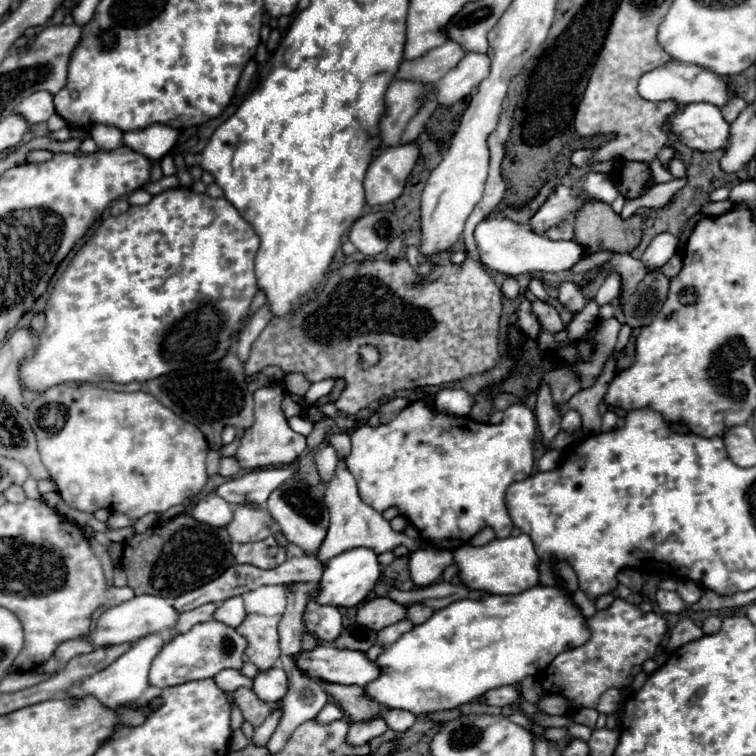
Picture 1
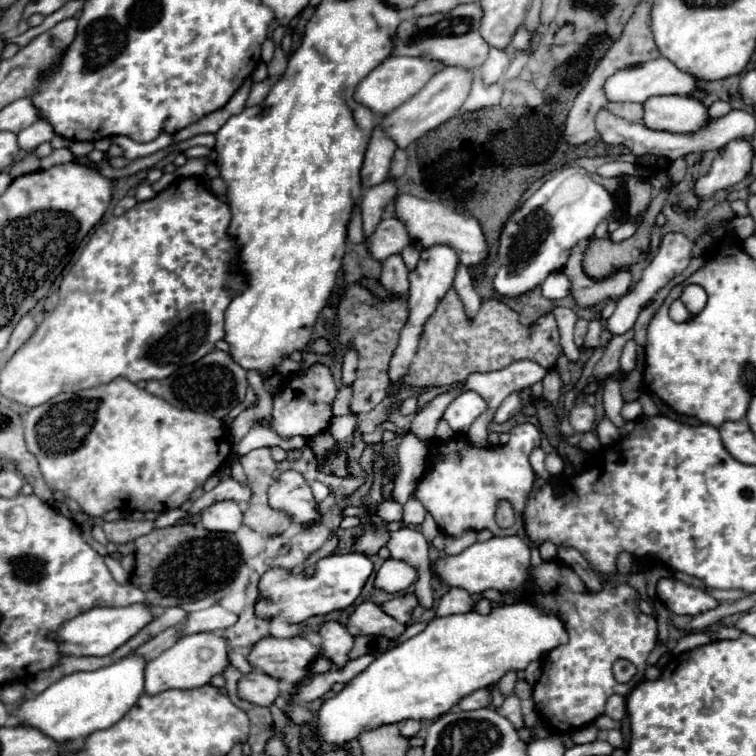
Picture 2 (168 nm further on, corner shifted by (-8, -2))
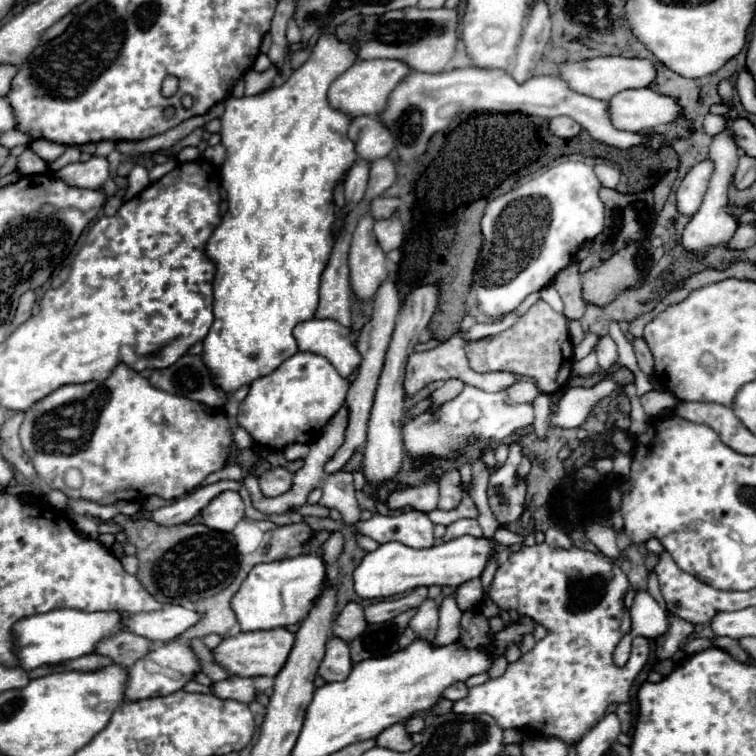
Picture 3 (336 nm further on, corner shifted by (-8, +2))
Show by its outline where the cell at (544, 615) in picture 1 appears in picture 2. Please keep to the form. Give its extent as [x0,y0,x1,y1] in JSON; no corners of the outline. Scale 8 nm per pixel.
[318,600,568,746]

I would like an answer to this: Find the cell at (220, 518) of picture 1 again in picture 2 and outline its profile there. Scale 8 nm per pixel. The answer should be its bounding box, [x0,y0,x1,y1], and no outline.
[200,502,242,532]

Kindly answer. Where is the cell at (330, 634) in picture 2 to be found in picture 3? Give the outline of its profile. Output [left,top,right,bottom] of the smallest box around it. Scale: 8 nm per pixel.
[318,638,352,682]

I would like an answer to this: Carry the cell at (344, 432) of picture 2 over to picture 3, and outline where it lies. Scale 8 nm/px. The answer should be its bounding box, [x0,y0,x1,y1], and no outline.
[324,282,400,474]

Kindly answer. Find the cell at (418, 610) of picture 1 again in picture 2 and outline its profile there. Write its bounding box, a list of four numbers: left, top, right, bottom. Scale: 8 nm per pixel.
[388,528,432,610]

